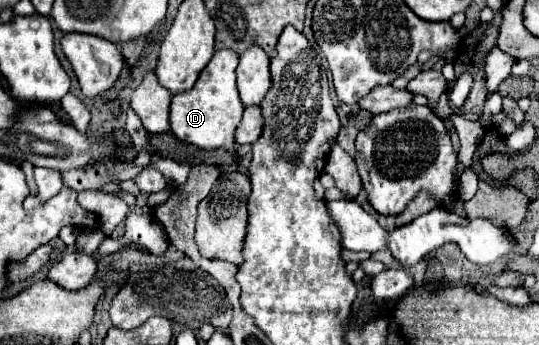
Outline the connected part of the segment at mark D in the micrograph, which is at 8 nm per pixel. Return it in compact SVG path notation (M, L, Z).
M228 48L218 50L200 74L194 88L190 92L174 94L170 104L170 130L176 138L204 150L234 150L234 128L238 126L244 110L244 104L236 88L236 66L238 54L230 52Z

